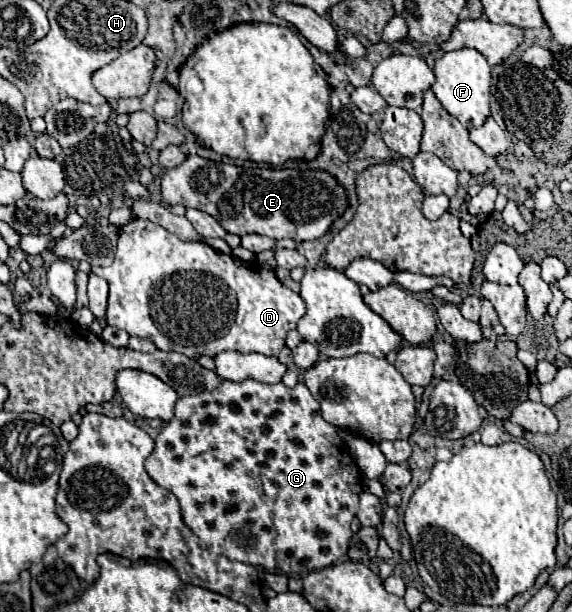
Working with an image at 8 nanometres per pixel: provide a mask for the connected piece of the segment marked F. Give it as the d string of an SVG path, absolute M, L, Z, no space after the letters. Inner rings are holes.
M474 48L452 50L436 60L434 74L436 82L432 84L432 92L440 104L468 130L482 126L490 116L490 64L486 58Z

